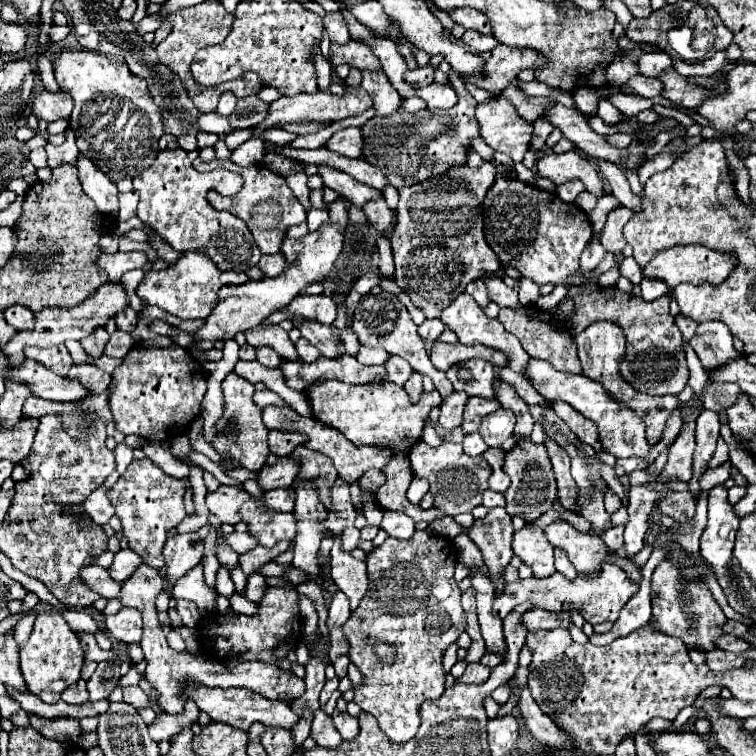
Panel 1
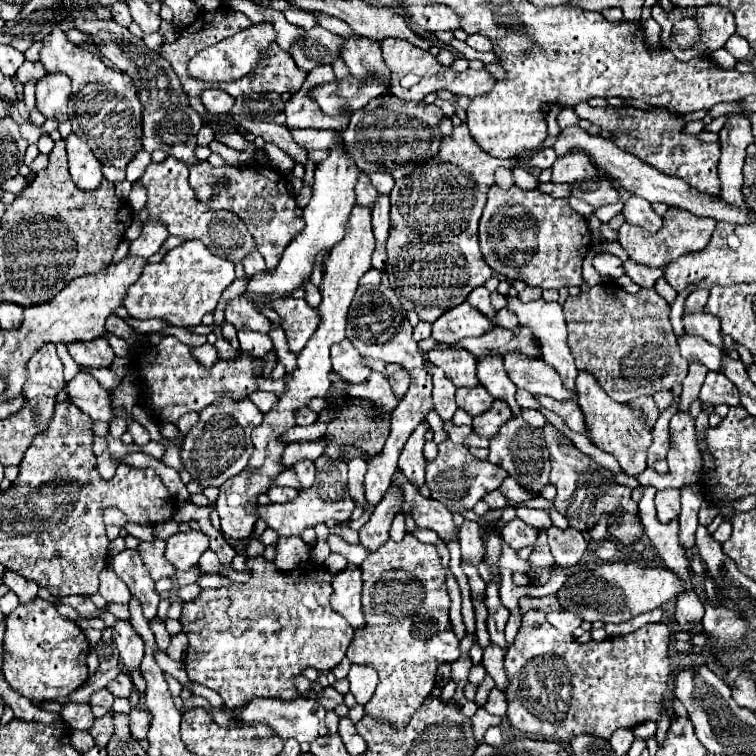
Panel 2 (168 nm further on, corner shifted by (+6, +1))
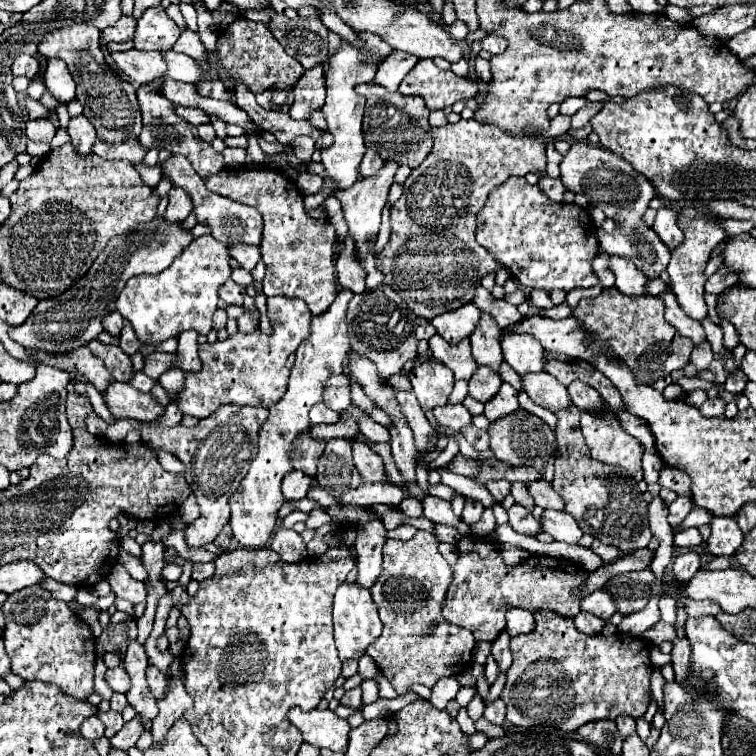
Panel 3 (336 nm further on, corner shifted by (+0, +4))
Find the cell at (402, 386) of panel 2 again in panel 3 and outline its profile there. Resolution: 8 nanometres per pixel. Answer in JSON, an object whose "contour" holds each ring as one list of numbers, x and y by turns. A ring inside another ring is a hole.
{"contour":[[398,390,396,398,400,402,400,410,404,412,404,416,406,416,408,424,410,424,410,428,414,432,416,448,420,452,426,452,426,448,428,448,428,436,432,432,432,426,430,426,428,418,424,416,424,412,422,412,414,392,412,390]]}

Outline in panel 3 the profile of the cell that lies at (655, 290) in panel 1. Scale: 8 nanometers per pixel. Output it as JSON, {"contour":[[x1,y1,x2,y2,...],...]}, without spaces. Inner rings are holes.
{"contour":[[574,142,560,164,560,180,568,190,576,194,586,194,588,202,594,208,600,208,608,218,618,222,616,232,600,238,600,248,604,252,630,258,638,266,638,270,642,270,642,274,646,274,646,278,650,280,658,278,666,270,670,262,670,250,664,246,658,234,642,222,642,214,648,202,656,196,654,186,648,182,646,176,638,174,628,162,608,152,606,148,590,146,586,142]]}

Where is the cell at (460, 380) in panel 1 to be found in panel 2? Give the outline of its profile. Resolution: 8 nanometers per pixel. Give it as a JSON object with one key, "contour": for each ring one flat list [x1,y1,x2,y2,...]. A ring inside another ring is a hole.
{"contour":[[438,343,434,349,426,353,426,359,432,365,444,369,446,377,456,387,476,387,480,383,476,377,476,357,466,349]]}

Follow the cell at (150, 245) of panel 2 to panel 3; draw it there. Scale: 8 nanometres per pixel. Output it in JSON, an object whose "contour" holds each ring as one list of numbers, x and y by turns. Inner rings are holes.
{"contour":[[172,188,168,194,168,208,166,208,166,222,184,222,192,212,192,200,182,188]]}

